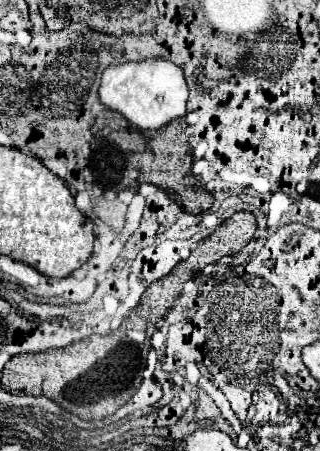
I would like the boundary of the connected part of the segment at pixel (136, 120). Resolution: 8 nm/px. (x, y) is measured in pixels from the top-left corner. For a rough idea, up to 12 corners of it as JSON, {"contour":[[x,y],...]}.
{"contour":[[168,60],[110,64],[100,102],[158,130],[186,114],[184,72]]}

